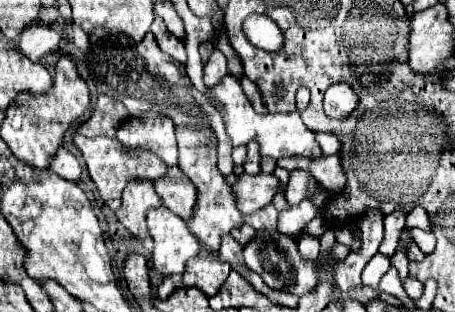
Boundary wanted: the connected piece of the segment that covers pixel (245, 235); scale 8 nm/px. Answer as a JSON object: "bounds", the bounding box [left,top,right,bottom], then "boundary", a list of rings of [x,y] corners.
{"bounds":[231,224,255,244],"boundary":[[[243,224],[241,228],[235,228],[235,232],[231,232],[231,236],[233,236],[239,244],[247,244],[247,242],[255,236],[255,230],[253,230],[249,224]]]}

